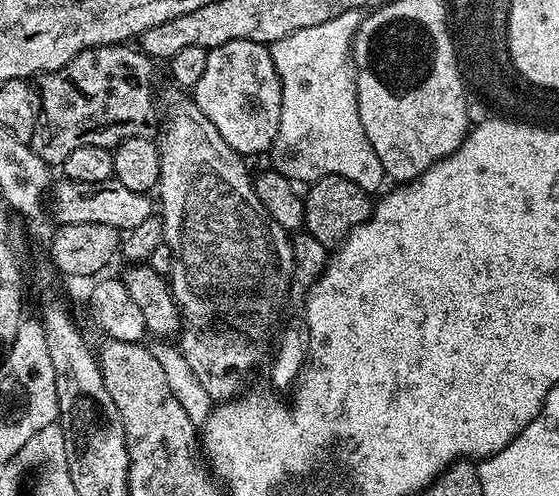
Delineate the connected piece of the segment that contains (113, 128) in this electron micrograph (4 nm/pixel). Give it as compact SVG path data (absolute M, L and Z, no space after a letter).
M113 43L107 47L84 49L55 71L45 72L37 84L40 96L38 120L32 133L29 146L49 165L60 165L72 153L72 149L84 149L84 145L113 148L126 139L137 135L143 137L151 134L154 122L159 122L160 111L154 108L154 67L149 55L140 49L134 51L130 45Z

